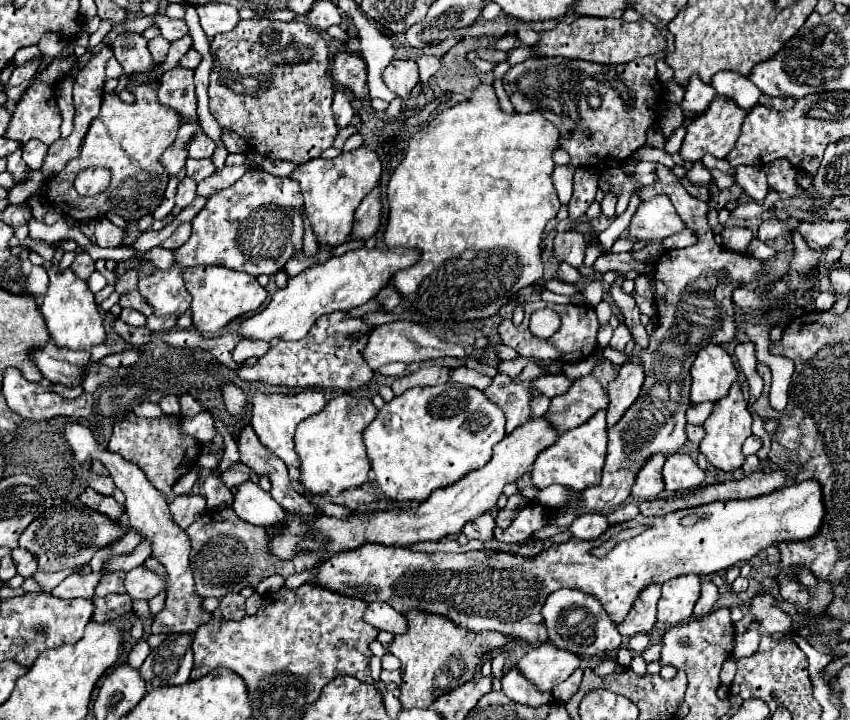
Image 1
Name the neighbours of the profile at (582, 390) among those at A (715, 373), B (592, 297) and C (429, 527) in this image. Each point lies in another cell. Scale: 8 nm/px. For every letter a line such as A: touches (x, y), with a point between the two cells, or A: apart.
A: apart
B: apart
C: touches (552, 424)

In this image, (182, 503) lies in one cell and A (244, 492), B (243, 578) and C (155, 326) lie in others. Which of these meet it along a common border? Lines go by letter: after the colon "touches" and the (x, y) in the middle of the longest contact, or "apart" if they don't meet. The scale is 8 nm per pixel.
A: apart
B: touches (196, 518)
C: apart

